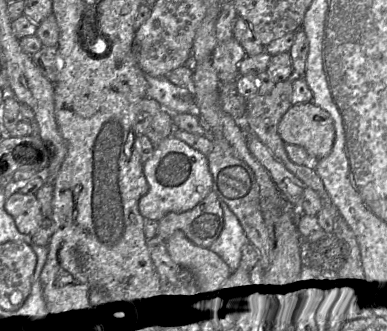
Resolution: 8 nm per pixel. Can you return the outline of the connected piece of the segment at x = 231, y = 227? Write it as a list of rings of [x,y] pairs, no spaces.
[[[220,200],[223,210],[224,225],[219,237],[209,249],[216,253],[234,271],[241,261],[241,249],[249,243],[236,215]]]

